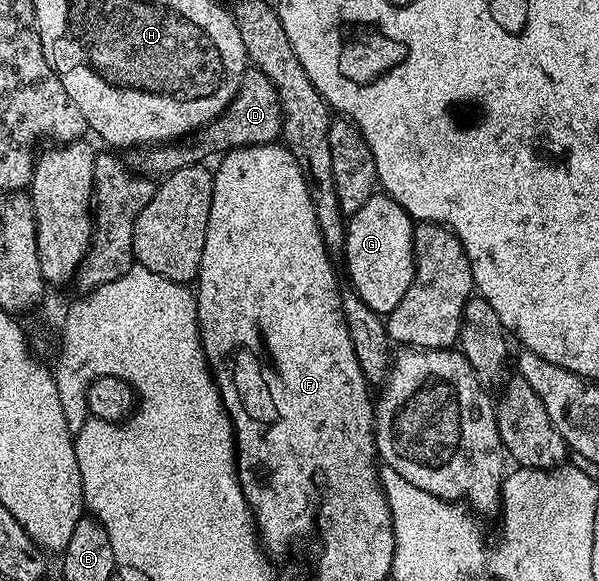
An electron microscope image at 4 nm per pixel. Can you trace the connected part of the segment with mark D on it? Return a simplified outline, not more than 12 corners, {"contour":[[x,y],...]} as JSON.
{"contour":[[248,66],[233,101],[179,142],[134,148],[148,177],[276,142],[277,89]]}

